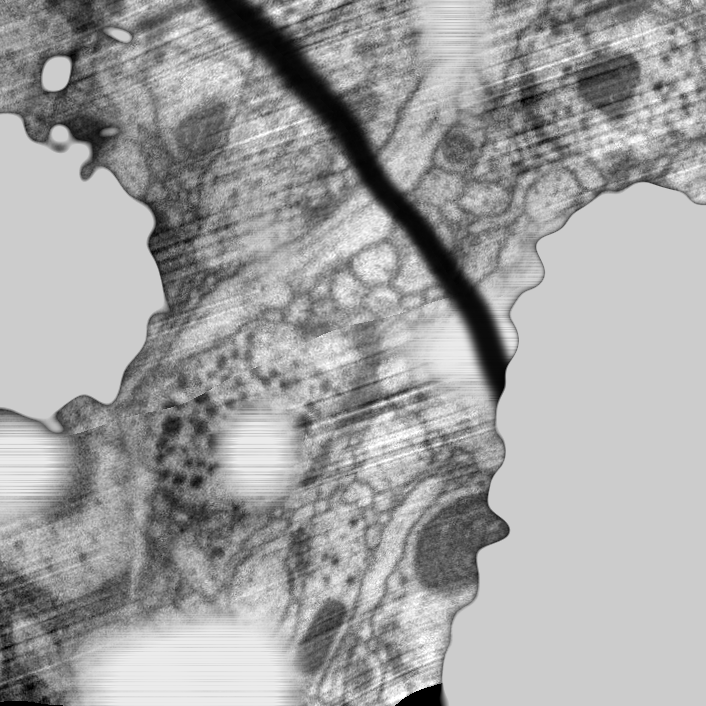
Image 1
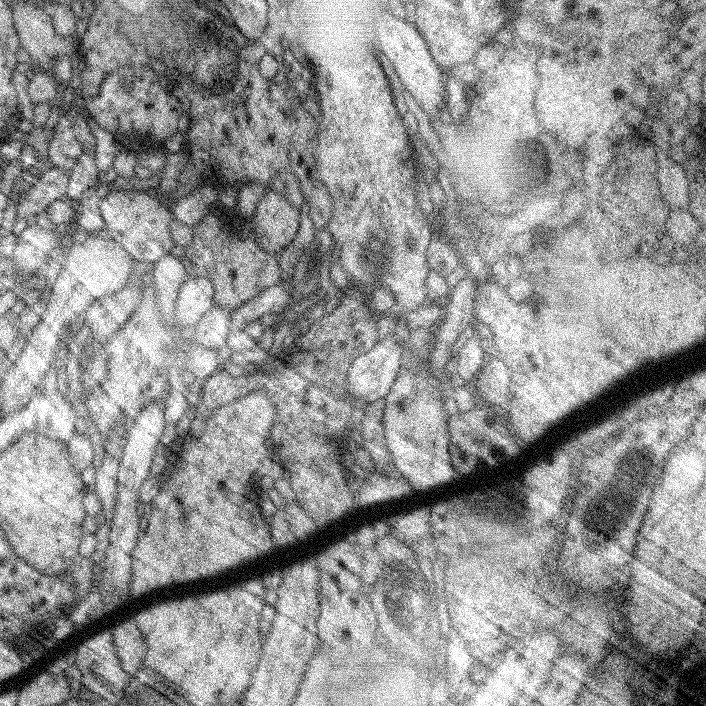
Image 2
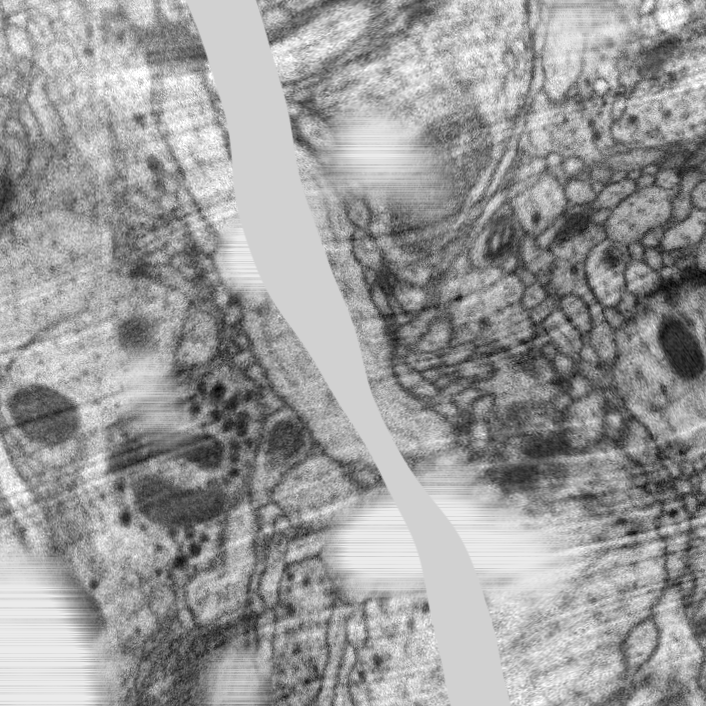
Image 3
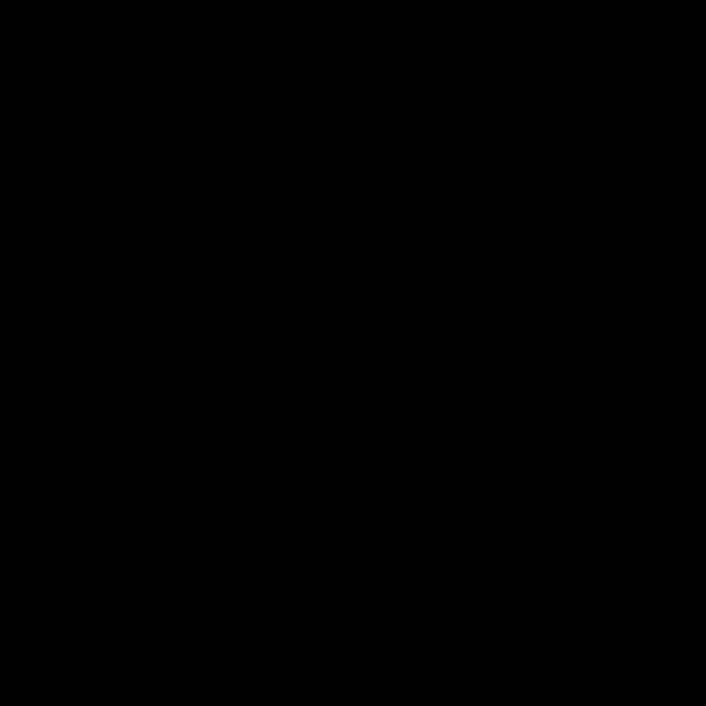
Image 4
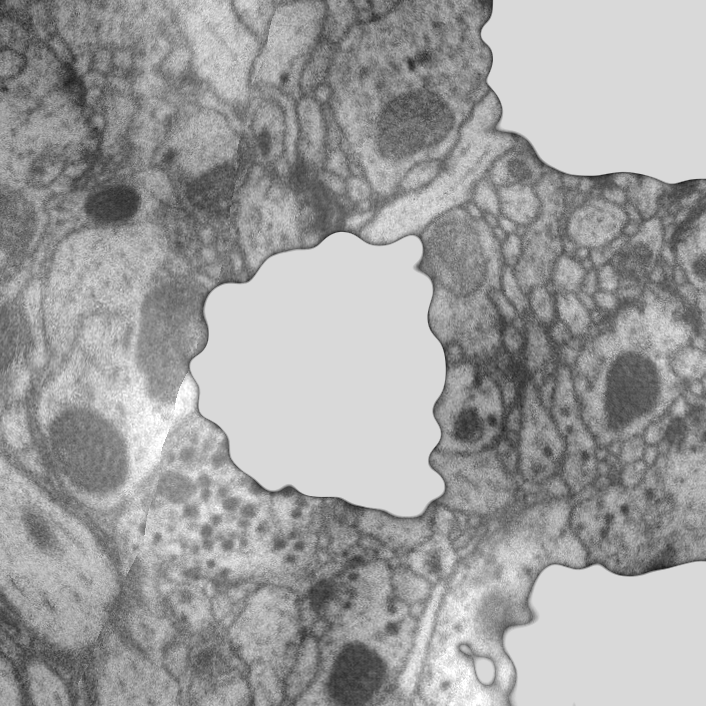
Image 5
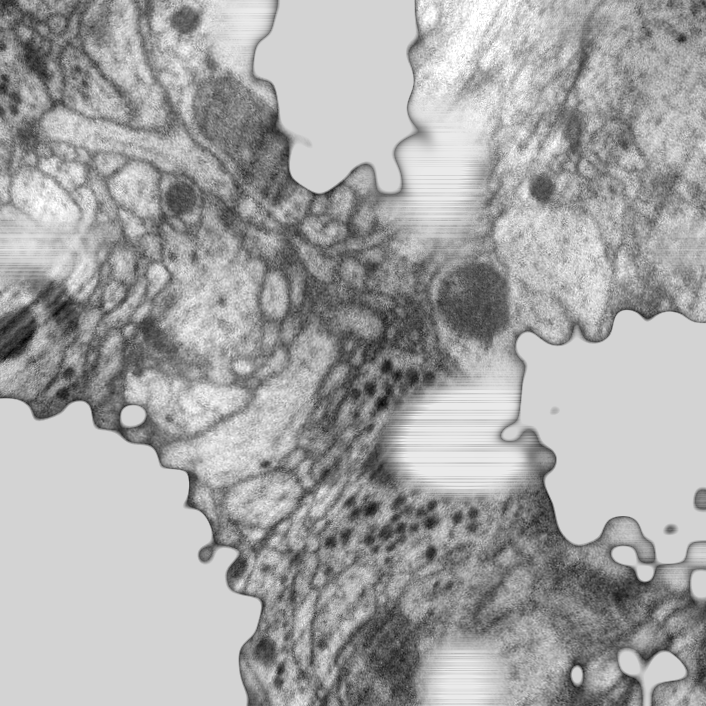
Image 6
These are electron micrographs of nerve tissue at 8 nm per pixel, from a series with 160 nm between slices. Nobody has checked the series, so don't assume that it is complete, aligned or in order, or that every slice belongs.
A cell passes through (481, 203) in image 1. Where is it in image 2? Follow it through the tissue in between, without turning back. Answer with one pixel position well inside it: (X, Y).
(275, 222)

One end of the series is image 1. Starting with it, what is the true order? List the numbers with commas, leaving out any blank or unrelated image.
1, 5, 6, 3, 2

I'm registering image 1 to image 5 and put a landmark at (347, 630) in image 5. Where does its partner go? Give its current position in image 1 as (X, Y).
(324, 568)

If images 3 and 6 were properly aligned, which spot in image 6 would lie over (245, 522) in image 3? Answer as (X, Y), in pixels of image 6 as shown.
(350, 503)

